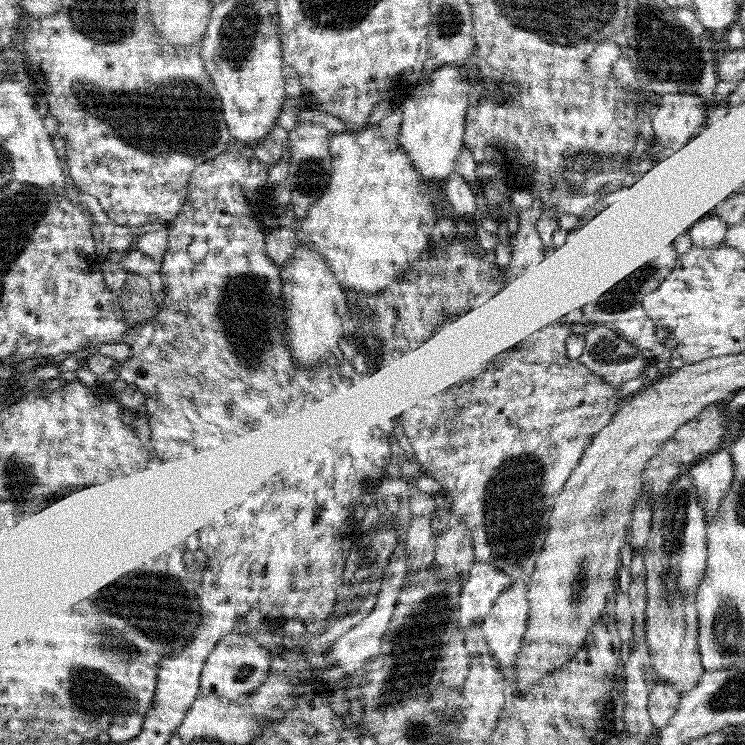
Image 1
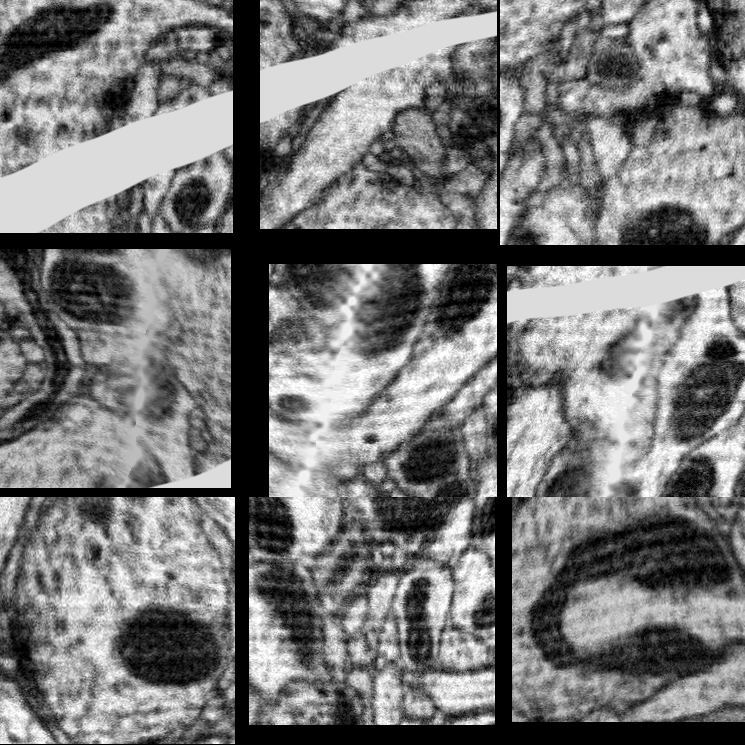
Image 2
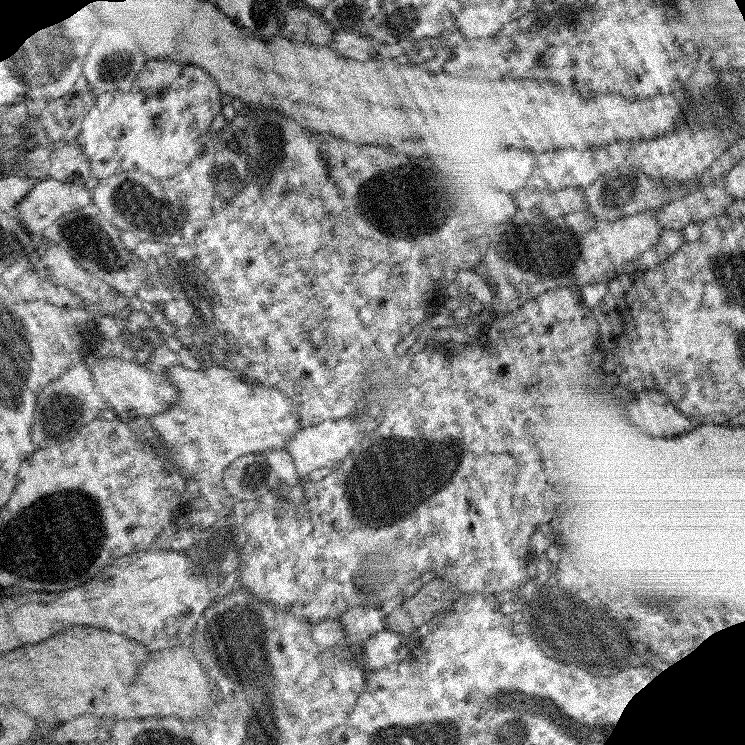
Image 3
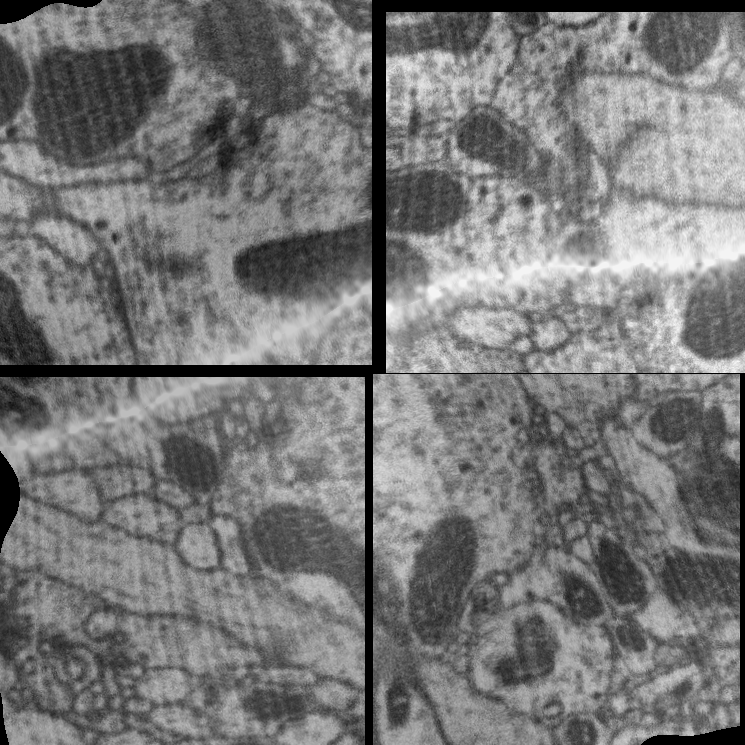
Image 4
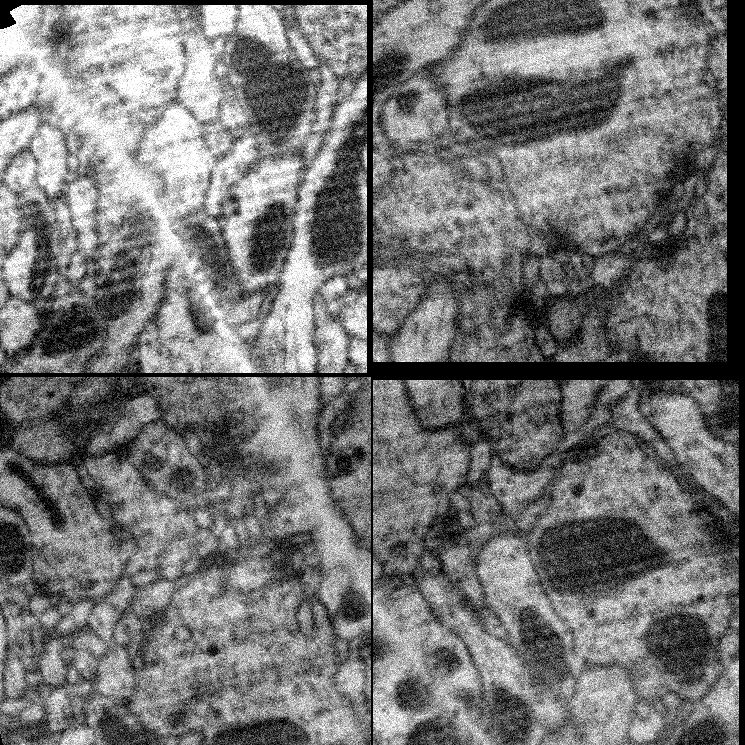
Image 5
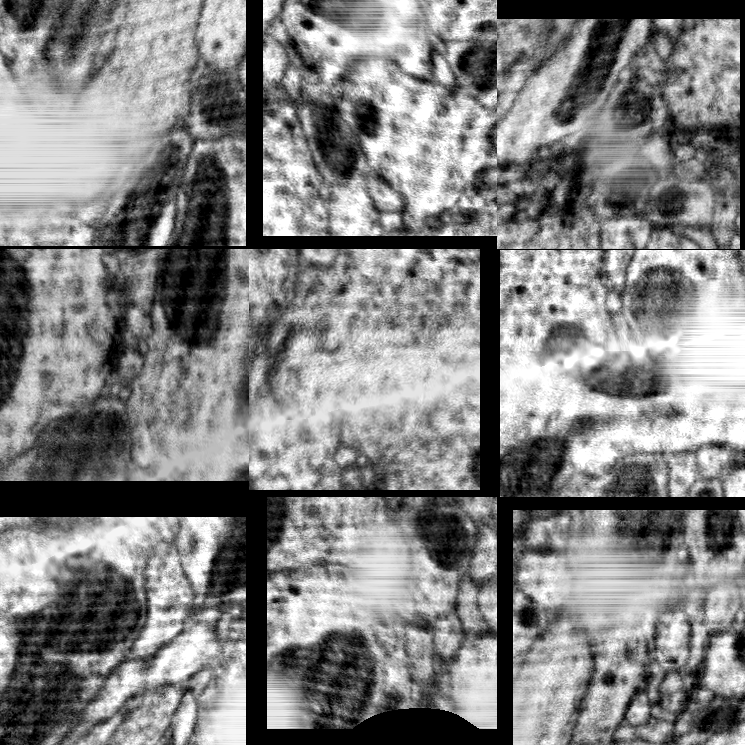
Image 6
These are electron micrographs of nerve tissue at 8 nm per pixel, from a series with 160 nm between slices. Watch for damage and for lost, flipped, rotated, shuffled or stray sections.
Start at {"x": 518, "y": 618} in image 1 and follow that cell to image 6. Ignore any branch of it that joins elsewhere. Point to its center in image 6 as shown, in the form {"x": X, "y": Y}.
{"x": 547, "y": 579}

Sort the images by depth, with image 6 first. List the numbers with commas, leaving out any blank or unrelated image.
6, 4, 3, 1, 5, 2

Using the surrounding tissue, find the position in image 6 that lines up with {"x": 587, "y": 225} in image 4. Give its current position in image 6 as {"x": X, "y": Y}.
{"x": 207, "y": 109}

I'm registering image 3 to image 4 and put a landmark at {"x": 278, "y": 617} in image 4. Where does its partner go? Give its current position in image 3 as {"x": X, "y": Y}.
{"x": 399, "y": 115}

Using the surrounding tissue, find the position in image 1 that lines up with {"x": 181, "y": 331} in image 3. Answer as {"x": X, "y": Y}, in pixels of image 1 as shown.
{"x": 486, "y": 194}

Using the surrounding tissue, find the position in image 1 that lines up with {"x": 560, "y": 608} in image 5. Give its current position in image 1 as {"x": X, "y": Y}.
{"x": 214, "y": 78}

